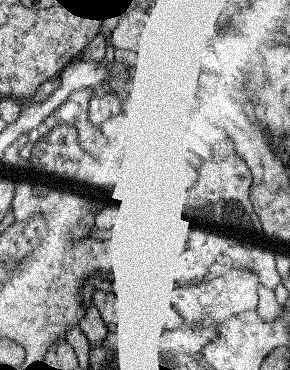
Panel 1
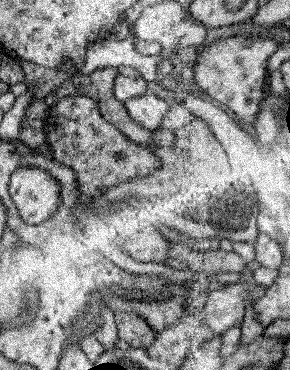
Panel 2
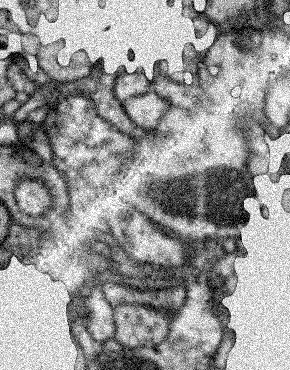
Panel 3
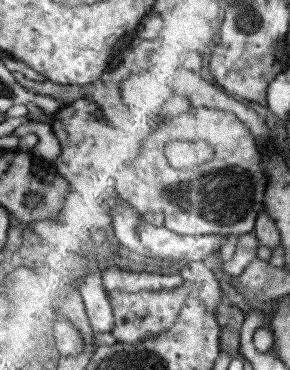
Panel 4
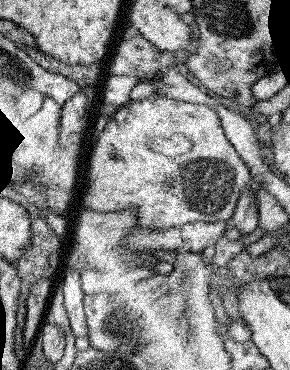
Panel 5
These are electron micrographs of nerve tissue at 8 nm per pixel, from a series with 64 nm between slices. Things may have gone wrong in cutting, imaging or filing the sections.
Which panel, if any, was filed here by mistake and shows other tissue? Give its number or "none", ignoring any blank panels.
none

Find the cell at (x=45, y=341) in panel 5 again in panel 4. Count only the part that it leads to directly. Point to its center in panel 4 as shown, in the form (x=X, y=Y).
(x=70, y=345)

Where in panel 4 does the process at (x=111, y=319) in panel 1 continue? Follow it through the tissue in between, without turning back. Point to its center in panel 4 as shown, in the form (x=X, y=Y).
(x=137, y=317)

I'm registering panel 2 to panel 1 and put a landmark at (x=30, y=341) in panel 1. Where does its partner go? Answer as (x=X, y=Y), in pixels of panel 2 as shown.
(x=44, y=364)

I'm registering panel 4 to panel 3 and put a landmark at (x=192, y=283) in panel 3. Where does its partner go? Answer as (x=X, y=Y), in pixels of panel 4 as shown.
(x=190, y=278)

